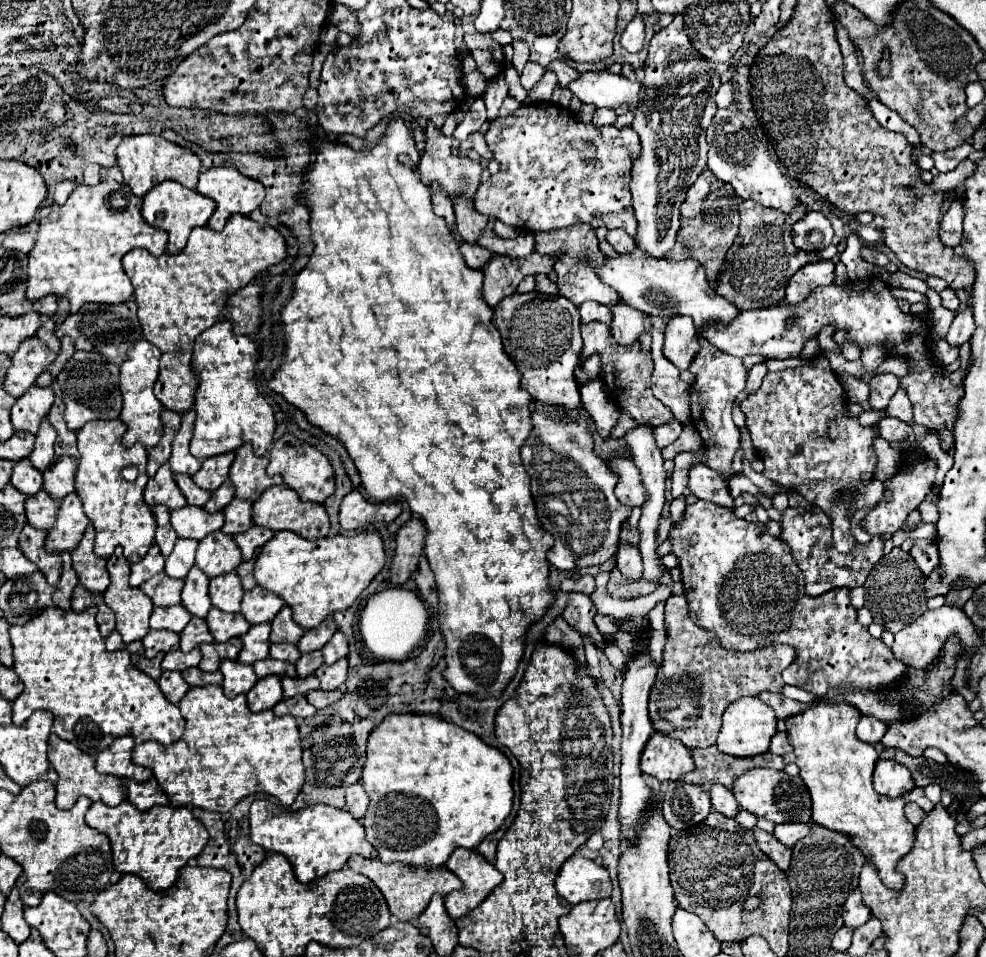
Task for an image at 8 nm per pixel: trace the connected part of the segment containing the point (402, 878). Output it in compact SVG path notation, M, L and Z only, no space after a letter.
M351 856L347 860L347 866L367 878L371 878L375 882L375 886L381 890L381 894L385 896L387 900L387 906L391 910L391 916L393 920L403 920L403 922L409 922L409 920L415 920L419 916L419 912L425 910L425 906L429 904L431 896L435 892L439 894L449 894L453 890L459 890L463 888L463 882L451 874L445 866L439 866L439 868L421 868L421 866L407 866L407 864L383 864L381 860L369 860L369 858L363 858L363 856Z

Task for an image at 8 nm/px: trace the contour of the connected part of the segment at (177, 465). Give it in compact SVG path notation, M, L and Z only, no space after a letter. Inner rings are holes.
M187 410L181 414L181 428L173 440L173 450L171 450L171 470L177 474L189 474L193 476L199 468L201 468L201 460L191 456L189 452L189 442L191 442L191 430L193 430L193 420L195 420L195 412Z

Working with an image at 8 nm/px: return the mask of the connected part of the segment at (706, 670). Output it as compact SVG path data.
M669 598L665 602L665 632L667 632L667 642L663 648L663 662L659 664L657 678L649 696L649 718L657 732L681 740L687 748L707 748L715 744L717 732L721 728L721 714L731 702L743 696L757 696L763 690L779 692L783 686L781 672L795 658L793 648L787 644L771 644L751 652L725 650L721 644L717 644L711 632L705 632L703 628L695 626L689 620L685 598Z

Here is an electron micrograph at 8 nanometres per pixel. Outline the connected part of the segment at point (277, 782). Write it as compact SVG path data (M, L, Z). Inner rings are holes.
M219 684L189 688L183 700L179 702L179 710L187 720L187 730L181 736L181 740L169 746L161 746L155 742L141 742L135 744L133 748L135 764L153 770L153 776L159 780L163 792L167 792L171 806L193 804L203 810L213 810L223 814L229 812L241 798L257 792L265 792L279 798L283 806L293 804L305 780L305 770L301 762L303 748L299 740L297 722L293 716L275 716L271 710L253 714L247 708L245 694L239 694L235 698L225 698Z

